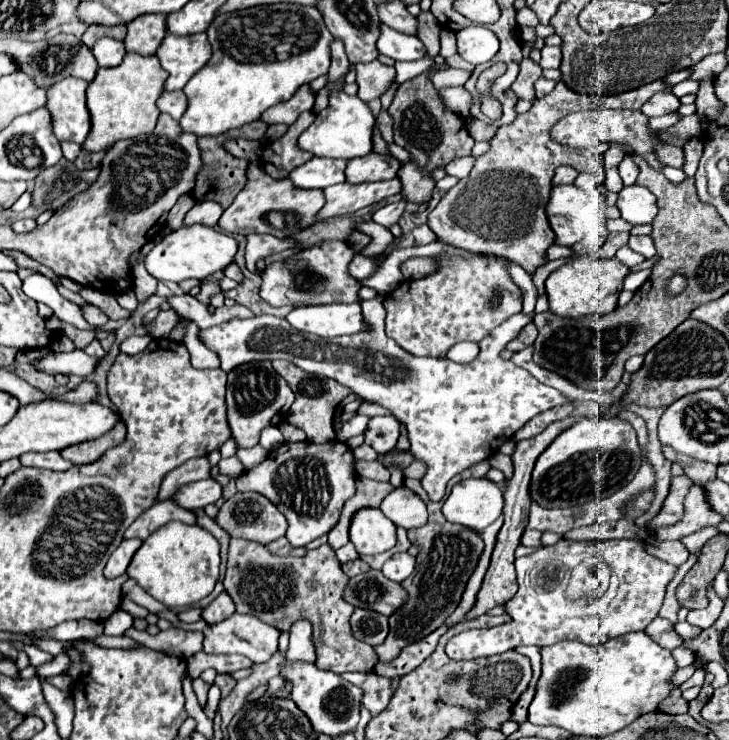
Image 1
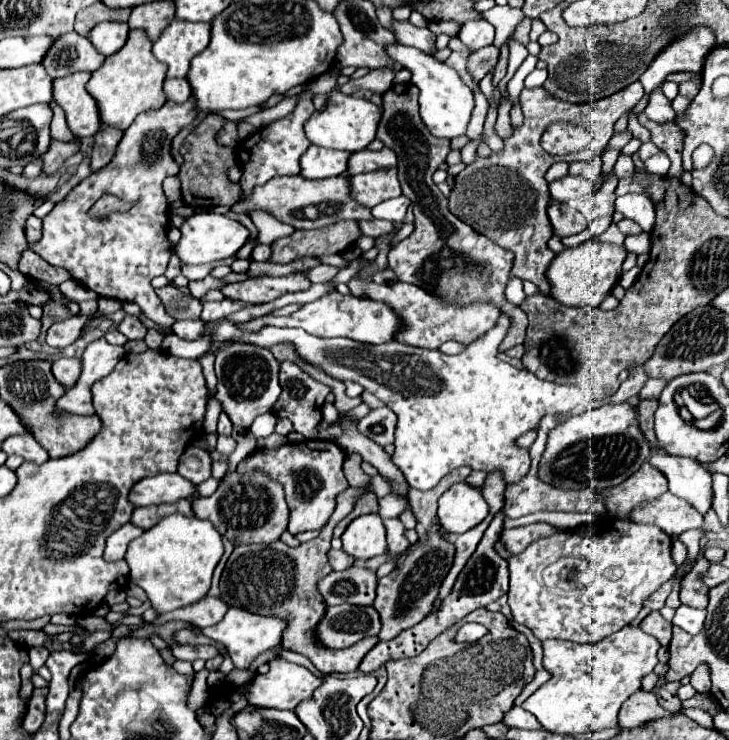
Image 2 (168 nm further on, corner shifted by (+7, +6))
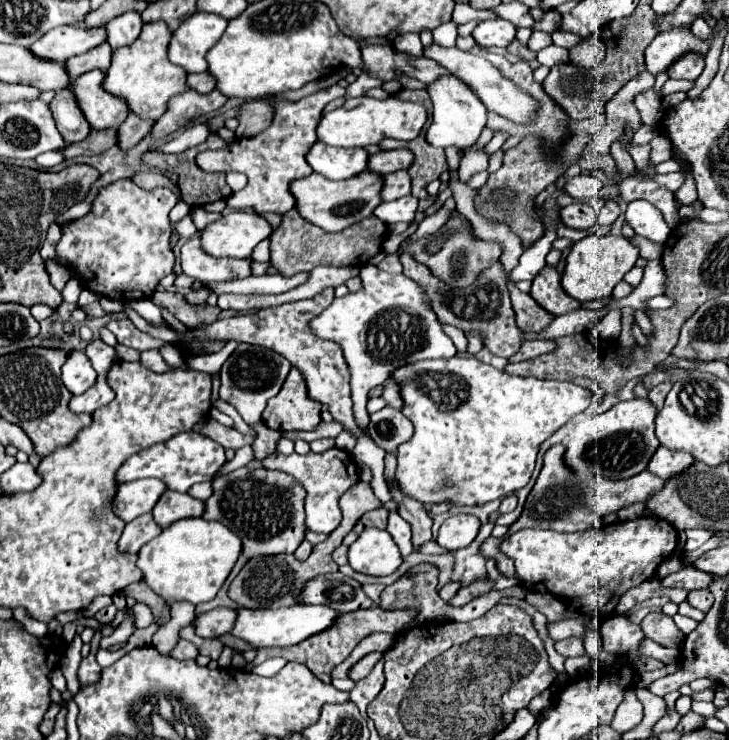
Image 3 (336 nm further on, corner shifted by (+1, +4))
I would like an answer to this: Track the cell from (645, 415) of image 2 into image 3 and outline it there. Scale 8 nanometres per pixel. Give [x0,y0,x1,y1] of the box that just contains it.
[649,383,671,411]

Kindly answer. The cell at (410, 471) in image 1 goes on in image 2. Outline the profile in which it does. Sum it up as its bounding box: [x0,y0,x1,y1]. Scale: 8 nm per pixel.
[221,475,391,673]

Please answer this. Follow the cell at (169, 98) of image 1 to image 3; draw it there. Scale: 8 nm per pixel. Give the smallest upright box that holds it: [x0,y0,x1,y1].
[187,71,215,93]

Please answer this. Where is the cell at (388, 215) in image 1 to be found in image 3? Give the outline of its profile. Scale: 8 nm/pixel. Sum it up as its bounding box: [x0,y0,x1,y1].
[375,195,417,223]

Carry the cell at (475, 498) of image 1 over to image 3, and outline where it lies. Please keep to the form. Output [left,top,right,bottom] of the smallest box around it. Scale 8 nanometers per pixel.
[437,515,481,549]

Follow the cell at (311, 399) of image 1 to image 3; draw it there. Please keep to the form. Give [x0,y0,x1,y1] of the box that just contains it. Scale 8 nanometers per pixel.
[263,367,321,431]

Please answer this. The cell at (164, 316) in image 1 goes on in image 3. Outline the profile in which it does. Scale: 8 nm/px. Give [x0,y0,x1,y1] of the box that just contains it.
[141,349,169,373]

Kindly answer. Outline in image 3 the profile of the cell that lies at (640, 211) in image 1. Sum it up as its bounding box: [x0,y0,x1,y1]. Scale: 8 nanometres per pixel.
[625,199,671,243]

